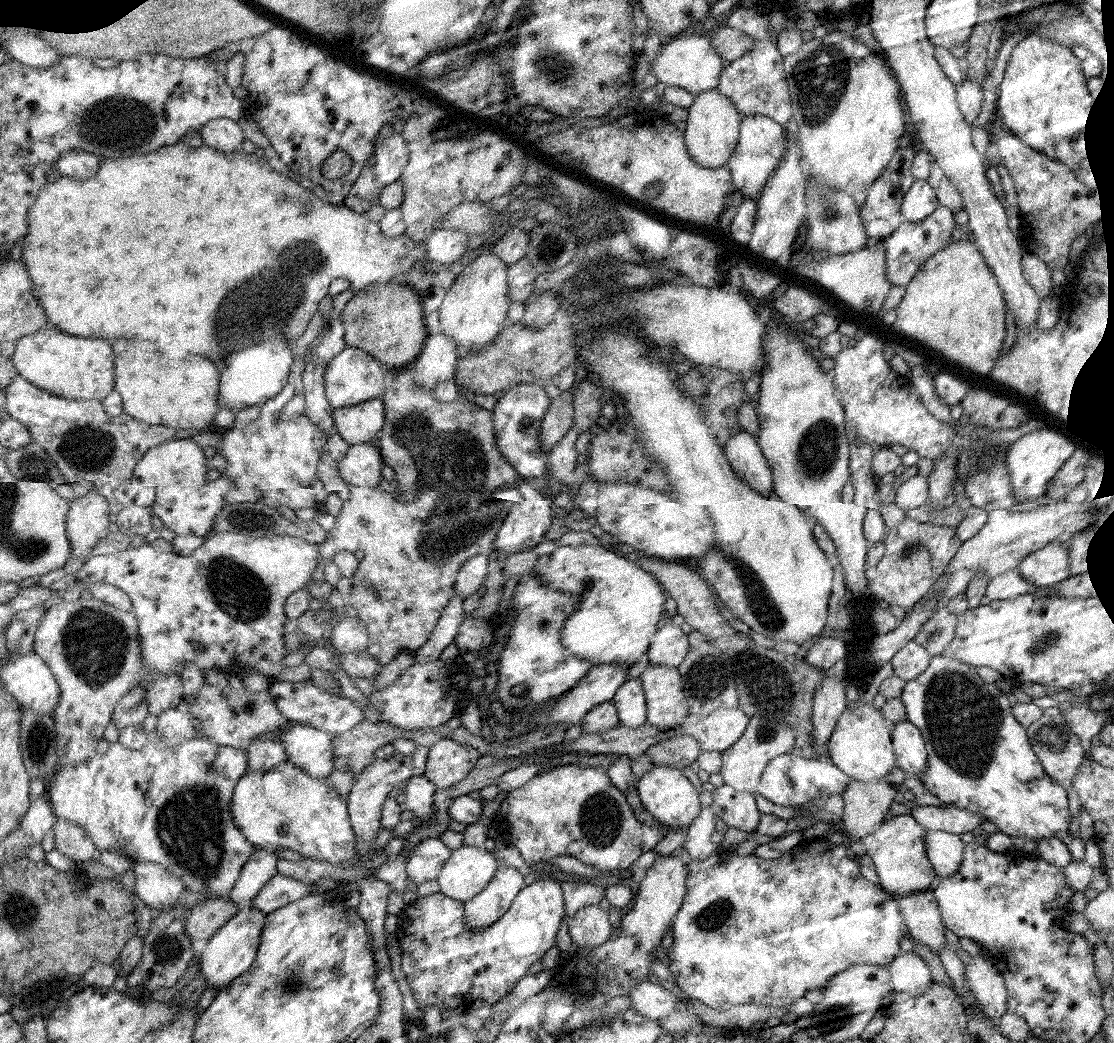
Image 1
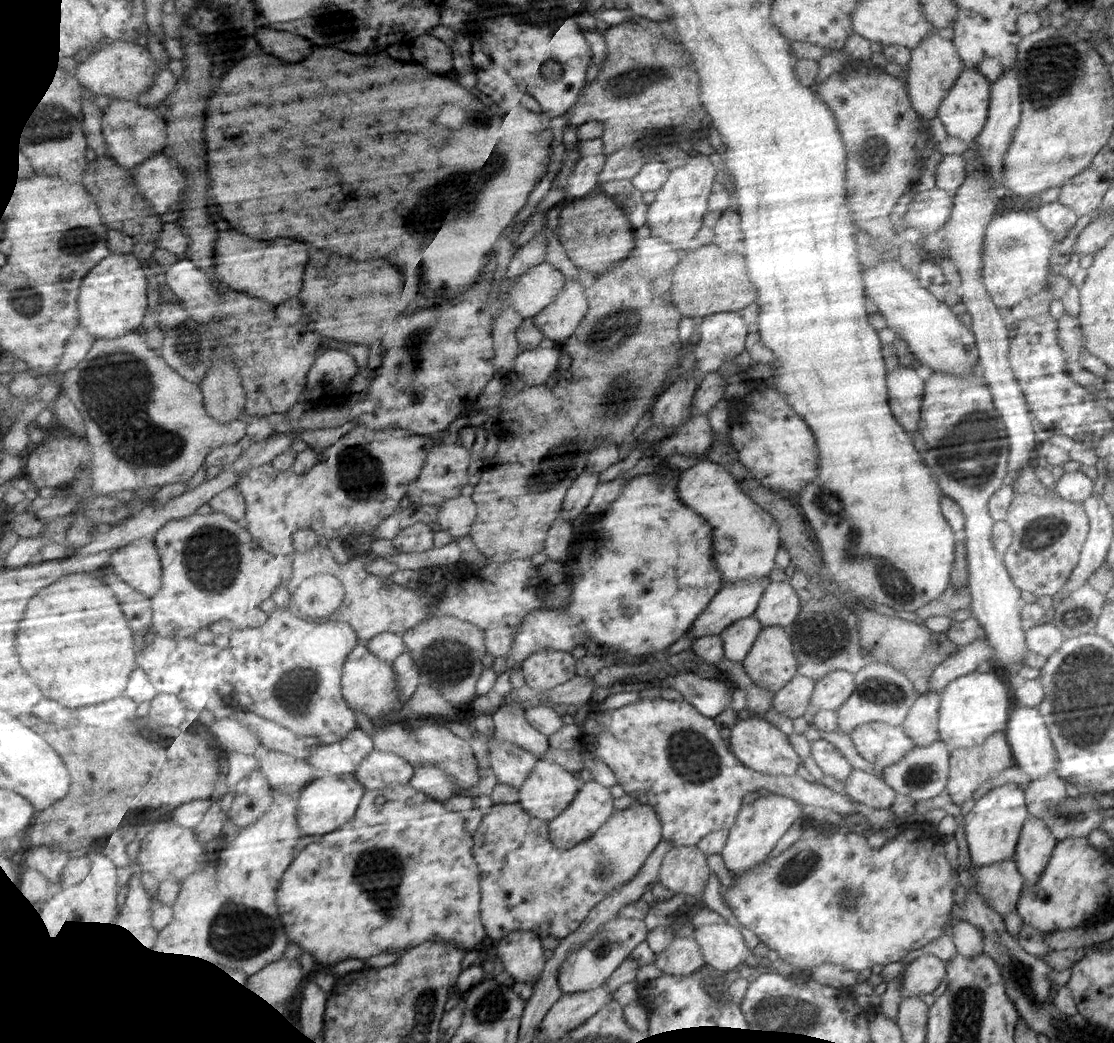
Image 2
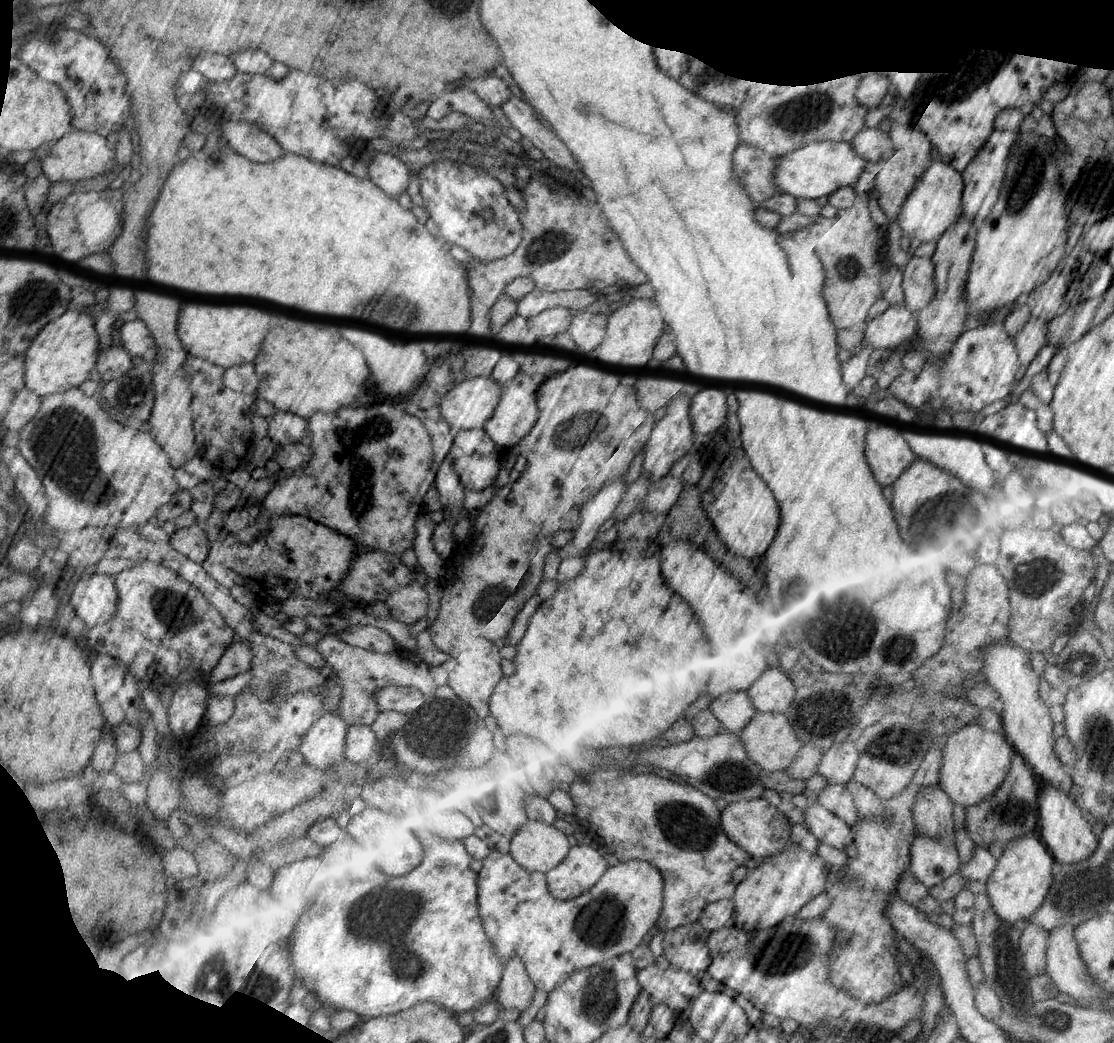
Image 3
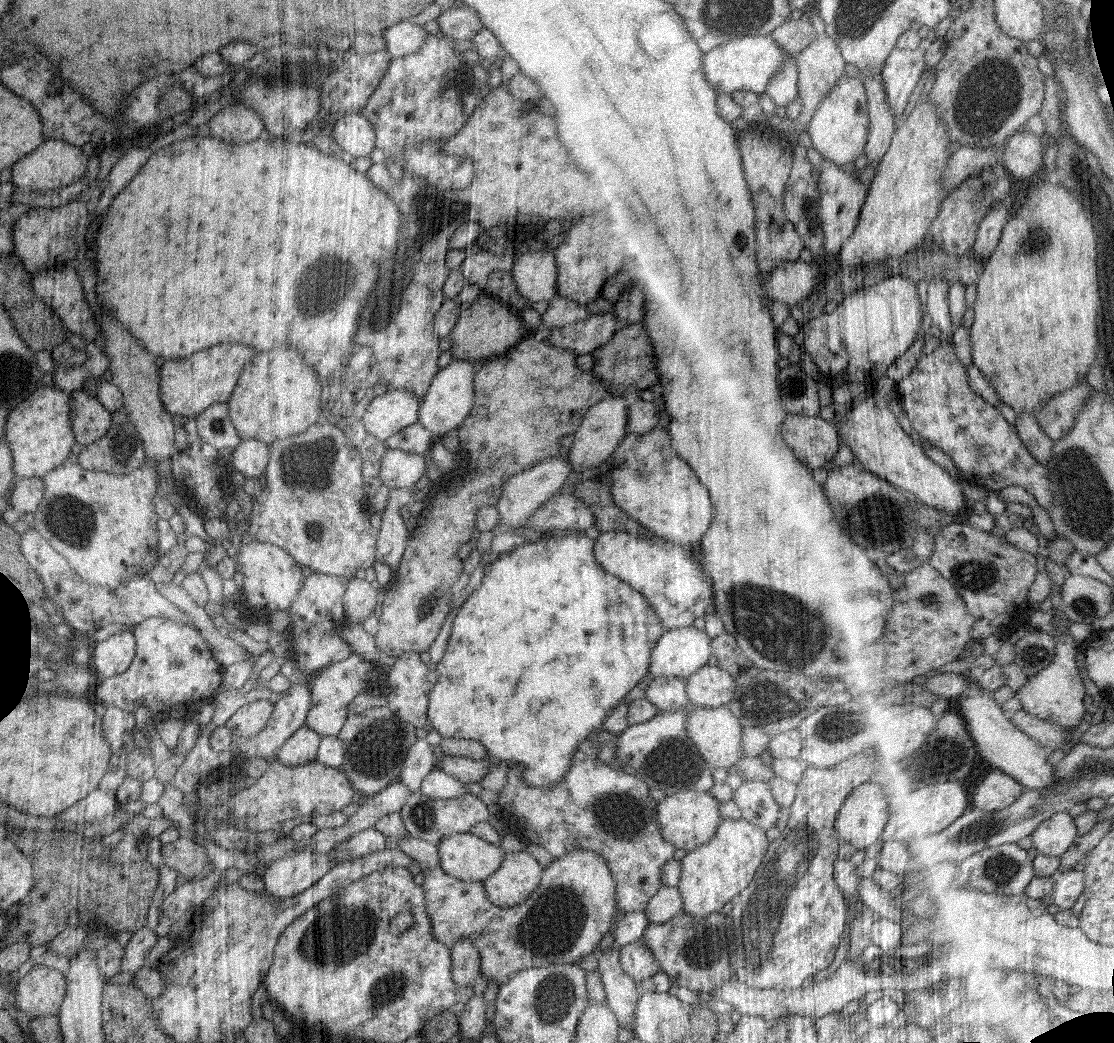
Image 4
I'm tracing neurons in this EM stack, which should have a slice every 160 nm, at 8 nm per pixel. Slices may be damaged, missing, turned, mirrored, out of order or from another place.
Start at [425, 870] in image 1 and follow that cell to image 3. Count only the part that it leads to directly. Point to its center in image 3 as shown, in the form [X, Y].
[502, 803]

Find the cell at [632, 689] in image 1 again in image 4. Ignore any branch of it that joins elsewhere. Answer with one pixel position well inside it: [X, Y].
[667, 694]

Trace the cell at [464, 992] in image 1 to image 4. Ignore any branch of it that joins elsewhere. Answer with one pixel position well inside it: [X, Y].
[579, 898]

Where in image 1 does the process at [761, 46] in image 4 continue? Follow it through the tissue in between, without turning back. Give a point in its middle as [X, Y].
[690, 61]

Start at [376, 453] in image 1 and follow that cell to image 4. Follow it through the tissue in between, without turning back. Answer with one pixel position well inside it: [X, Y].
[401, 470]

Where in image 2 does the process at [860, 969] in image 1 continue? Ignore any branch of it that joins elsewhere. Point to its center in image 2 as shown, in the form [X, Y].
[923, 974]

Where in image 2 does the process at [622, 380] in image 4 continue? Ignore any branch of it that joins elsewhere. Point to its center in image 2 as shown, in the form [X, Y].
[708, 282]

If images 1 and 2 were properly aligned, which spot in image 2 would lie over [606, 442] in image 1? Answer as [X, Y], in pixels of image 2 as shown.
[778, 380]

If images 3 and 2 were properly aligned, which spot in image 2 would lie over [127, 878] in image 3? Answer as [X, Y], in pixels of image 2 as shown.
[177, 764]

